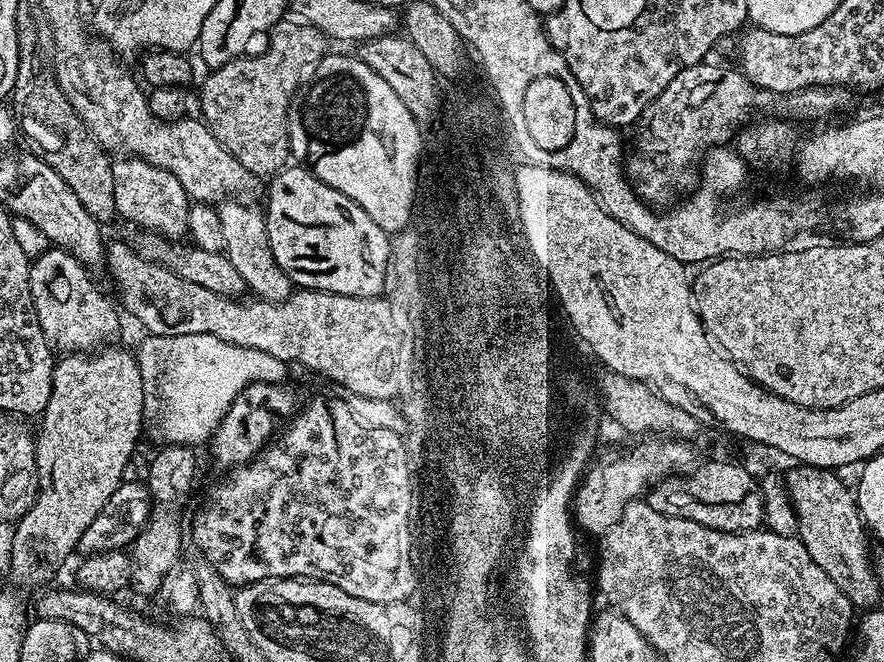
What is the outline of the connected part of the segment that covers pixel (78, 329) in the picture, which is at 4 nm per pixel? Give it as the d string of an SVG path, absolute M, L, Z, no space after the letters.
M50 247L30 264L32 301L42 326L42 334L60 354L88 354L99 349L120 328L117 305L112 305L96 289L81 261L71 252Z

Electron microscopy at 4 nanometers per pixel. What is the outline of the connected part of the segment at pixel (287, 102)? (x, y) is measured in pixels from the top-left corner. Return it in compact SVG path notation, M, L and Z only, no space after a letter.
M295 23L275 24L270 30L271 36L273 35L272 41L269 42L268 49L261 56L245 54L239 60L226 62L226 66L211 69L207 73L208 77L204 80L202 92L204 113L202 116L208 127L211 128L213 138L227 152L234 154L234 158L238 158L238 162L242 162L242 166L246 166L257 178L275 177L289 167L288 151L291 150L292 144L288 141L288 111L292 108L292 95L296 91L299 93L305 87L310 74L315 73L317 64L326 55L324 33L314 24Z

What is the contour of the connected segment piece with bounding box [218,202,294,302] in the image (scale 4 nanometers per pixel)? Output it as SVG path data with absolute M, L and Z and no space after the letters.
M226 202L219 207L220 221L222 222L222 234L226 234L224 249L227 258L242 274L245 285L252 288L261 300L279 302L288 299L294 291L291 277L284 272L277 262L274 250L268 241L268 225L265 215L252 208L246 208L242 202Z

